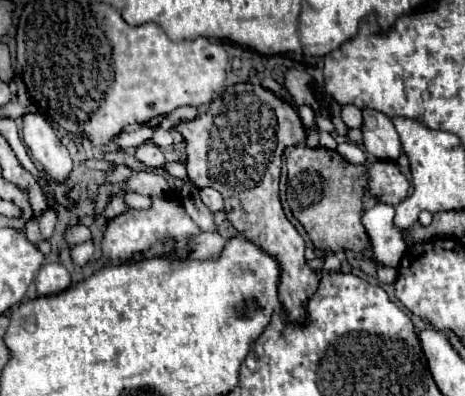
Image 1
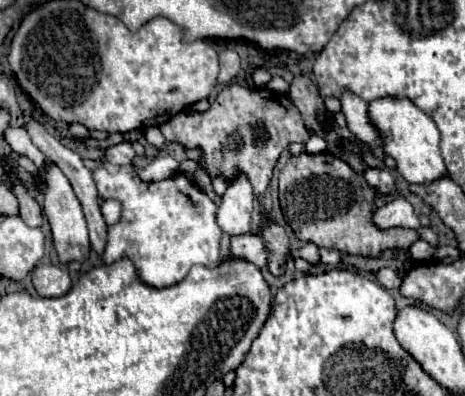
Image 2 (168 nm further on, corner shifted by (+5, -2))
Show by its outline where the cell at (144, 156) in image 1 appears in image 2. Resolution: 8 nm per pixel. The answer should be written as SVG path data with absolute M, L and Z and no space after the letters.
M118 143L118 145L112 145L106 149L104 153L104 161L110 163L110 165L132 165L136 153L134 149L128 145L128 143Z

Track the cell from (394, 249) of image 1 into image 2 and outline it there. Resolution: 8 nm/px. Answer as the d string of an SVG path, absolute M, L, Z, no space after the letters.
M396 195L390 203L386 203L384 207L378 207L376 213L374 213L374 221L376 221L376 225L380 225L380 229L390 229L390 227L414 229L430 245L438 245L436 233L430 231L428 227L422 227L420 225L418 215L414 213L414 207L402 195Z

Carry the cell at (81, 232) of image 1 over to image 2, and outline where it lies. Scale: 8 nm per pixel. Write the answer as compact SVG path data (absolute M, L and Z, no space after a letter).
M52 165L48 169L48 189L44 193L44 213L48 217L48 223L52 227L52 237L54 237L54 247L58 251L58 259L62 265L68 265L72 261L82 263L90 255L90 241L88 241L88 227L82 211L82 203L74 195L74 189L66 175Z

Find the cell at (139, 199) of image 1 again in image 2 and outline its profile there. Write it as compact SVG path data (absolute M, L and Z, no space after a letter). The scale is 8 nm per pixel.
M104 201L104 203L100 205L100 211L102 211L102 215L104 215L106 225L114 225L114 223L120 219L120 213L122 213L118 201Z

